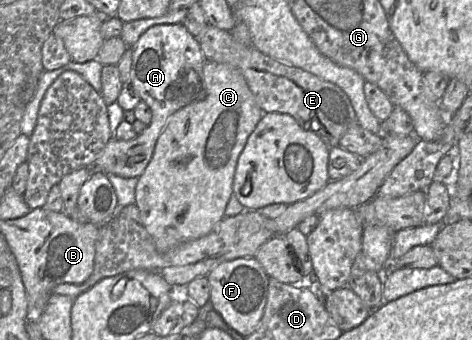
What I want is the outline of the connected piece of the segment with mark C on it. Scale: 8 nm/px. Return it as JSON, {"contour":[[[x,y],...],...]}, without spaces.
{"contour":[[[205,60],[203,82],[204,99],[170,116],[135,189],[140,224],[162,253],[207,235],[225,217],[238,158],[264,114],[243,75],[231,65]]]}

